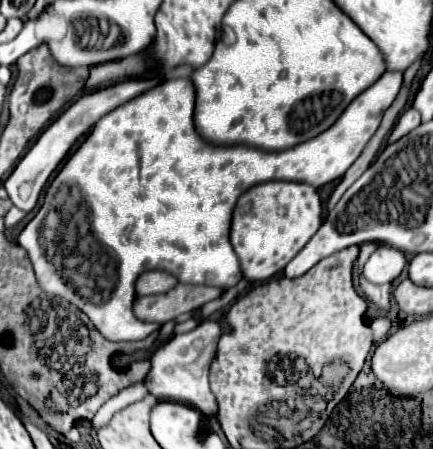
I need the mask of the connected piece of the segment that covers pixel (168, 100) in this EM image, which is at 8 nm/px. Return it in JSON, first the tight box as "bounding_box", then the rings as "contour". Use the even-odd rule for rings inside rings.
{"bounding_box":[18,70,400,340],"contour":[[[386,70],[368,90],[364,90],[358,98],[354,98],[354,102],[342,112],[342,116],[338,118],[338,122],[334,126],[330,126],[330,130],[326,130],[326,134],[320,134],[318,138],[314,138],[314,142],[304,142],[302,146],[296,146],[294,150],[284,150],[282,154],[270,154],[270,152],[254,150],[254,148],[248,148],[248,146],[228,146],[228,148],[222,146],[220,148],[220,146],[212,146],[212,144],[204,142],[198,136],[198,132],[194,130],[194,122],[192,122],[194,86],[186,78],[176,78],[176,80],[162,82],[160,86],[148,90],[146,94],[140,94],[138,98],[122,104],[120,108],[116,108],[110,114],[106,114],[104,118],[100,118],[100,122],[92,128],[92,132],[86,136],[86,140],[80,144],[80,148],[68,158],[68,162],[64,164],[64,168],[56,174],[56,178],[48,186],[48,190],[44,194],[44,202],[42,202],[38,214],[20,232],[18,244],[28,252],[28,258],[32,262],[34,272],[36,272],[38,286],[46,294],[64,298],[70,304],[74,304],[76,308],[80,308],[90,318],[90,322],[96,326],[96,330],[104,338],[108,338],[108,340],[142,340],[142,338],[146,338],[148,334],[152,334],[154,330],[158,330],[158,326],[154,326],[154,324],[142,324],[132,314],[134,284],[136,284],[136,280],[138,280],[138,276],[142,272],[148,272],[148,270],[166,270],[172,276],[176,276],[182,284],[194,284],[194,286],[204,286],[206,284],[206,286],[216,286],[216,288],[220,288],[224,292],[230,290],[230,288],[234,288],[242,280],[242,272],[240,272],[240,266],[238,266],[238,258],[234,254],[234,248],[232,248],[232,244],[228,240],[228,234],[230,234],[232,210],[234,210],[234,204],[236,204],[238,196],[244,190],[248,190],[250,186],[256,186],[256,184],[268,182],[268,180],[296,180],[296,182],[304,182],[304,184],[310,184],[314,188],[320,188],[320,186],[324,186],[324,184],[328,184],[332,180],[342,178],[344,172],[352,166],[352,162],[360,156],[360,152],[364,150],[366,142],[374,136],[376,128],[380,126],[382,114],[390,106],[390,102],[394,102],[396,94],[398,94],[398,88],[400,88],[400,76],[398,76],[398,72]]]}

